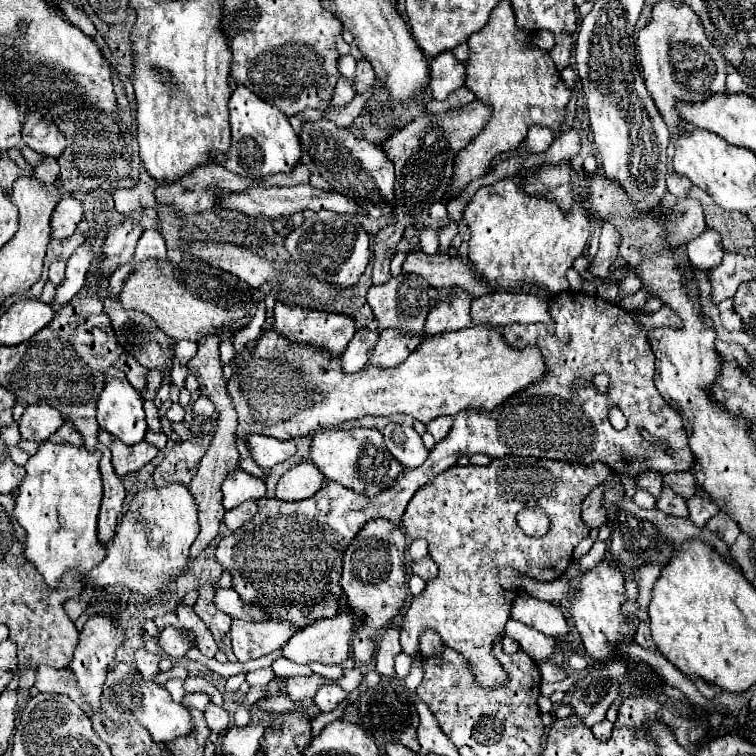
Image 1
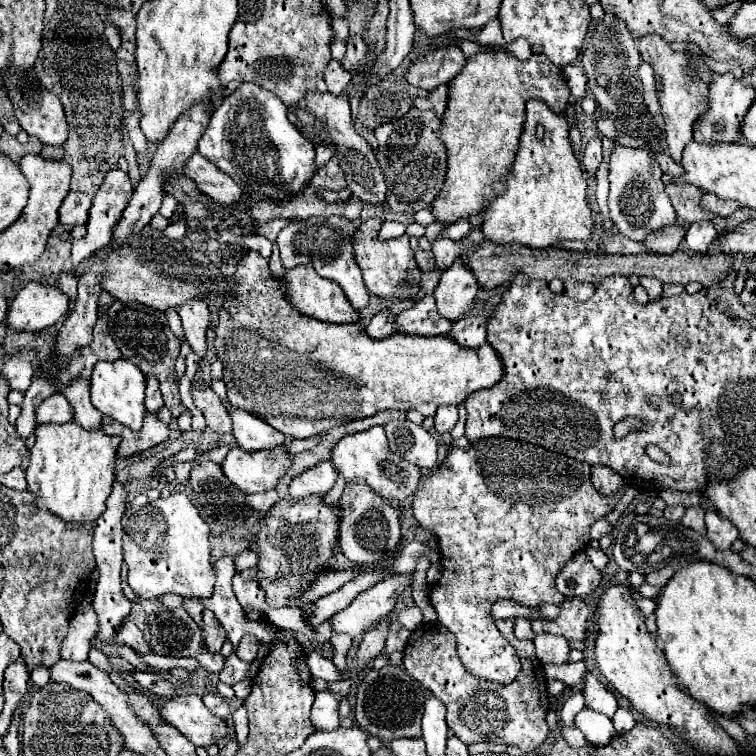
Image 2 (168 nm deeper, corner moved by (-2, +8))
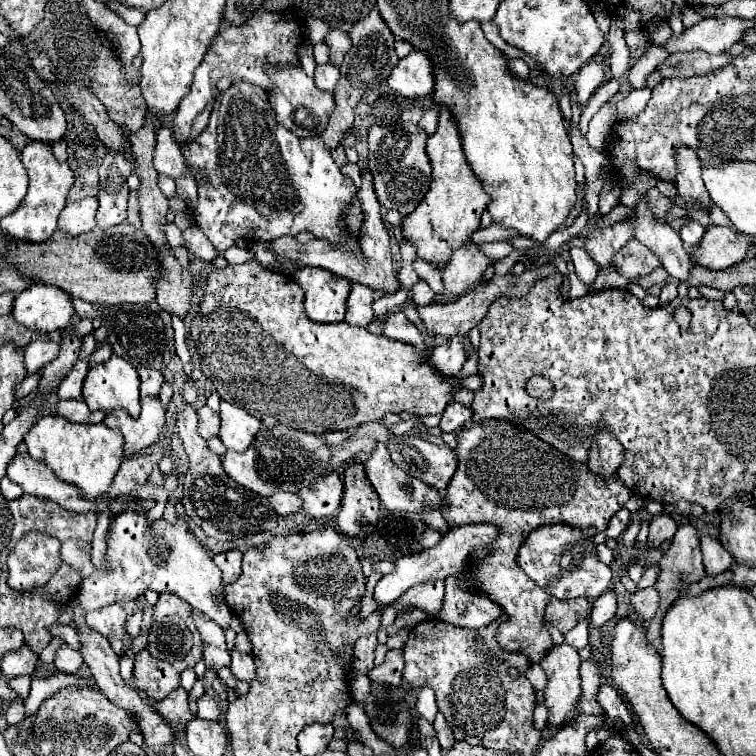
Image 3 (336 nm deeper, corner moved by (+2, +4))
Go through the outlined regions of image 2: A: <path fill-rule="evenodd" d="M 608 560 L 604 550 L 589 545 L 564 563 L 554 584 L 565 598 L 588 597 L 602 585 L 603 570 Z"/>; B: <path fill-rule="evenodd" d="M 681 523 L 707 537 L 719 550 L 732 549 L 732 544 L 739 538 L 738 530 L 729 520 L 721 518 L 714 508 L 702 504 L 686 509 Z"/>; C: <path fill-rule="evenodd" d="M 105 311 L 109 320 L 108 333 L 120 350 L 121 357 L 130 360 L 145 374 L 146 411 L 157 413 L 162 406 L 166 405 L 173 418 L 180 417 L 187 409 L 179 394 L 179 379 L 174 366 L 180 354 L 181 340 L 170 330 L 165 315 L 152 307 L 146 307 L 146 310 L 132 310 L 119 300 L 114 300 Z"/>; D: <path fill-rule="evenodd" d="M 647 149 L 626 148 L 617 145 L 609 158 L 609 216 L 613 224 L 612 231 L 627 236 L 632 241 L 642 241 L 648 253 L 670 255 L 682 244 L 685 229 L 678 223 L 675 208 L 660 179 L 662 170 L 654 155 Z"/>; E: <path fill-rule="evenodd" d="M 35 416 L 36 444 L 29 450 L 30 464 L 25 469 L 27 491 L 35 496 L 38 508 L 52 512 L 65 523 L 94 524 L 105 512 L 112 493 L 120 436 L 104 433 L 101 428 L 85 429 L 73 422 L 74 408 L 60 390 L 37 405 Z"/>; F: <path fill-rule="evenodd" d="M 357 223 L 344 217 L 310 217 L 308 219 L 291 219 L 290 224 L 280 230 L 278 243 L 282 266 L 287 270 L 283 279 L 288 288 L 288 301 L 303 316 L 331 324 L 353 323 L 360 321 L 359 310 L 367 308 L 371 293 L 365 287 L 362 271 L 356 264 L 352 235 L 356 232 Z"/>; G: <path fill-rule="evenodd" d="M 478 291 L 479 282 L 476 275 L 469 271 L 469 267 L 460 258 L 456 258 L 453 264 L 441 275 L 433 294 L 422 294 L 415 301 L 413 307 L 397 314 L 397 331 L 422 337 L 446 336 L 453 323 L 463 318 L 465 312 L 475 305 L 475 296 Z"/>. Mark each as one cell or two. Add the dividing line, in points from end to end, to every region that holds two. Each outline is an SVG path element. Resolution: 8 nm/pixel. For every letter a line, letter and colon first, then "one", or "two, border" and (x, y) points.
A: two, border (584, 551), (583, 553), (586, 557), (602, 571)
B: two, border (706, 508), (704, 511), (704, 522), (707, 536)
C: two, border (146, 377), (153, 376), (158, 381), (162, 401), (165, 404)
D: two, border (677, 224), (657, 228), (648, 233), (643, 238), (643, 241)
E: two, border (72, 421), (60, 423), (44, 422), (37, 425)
F: two, border (287, 271), (291, 267), (310, 264), (321, 277), (331, 279), (358, 311)
G: two, border (433, 294), (437, 311), (452, 323)

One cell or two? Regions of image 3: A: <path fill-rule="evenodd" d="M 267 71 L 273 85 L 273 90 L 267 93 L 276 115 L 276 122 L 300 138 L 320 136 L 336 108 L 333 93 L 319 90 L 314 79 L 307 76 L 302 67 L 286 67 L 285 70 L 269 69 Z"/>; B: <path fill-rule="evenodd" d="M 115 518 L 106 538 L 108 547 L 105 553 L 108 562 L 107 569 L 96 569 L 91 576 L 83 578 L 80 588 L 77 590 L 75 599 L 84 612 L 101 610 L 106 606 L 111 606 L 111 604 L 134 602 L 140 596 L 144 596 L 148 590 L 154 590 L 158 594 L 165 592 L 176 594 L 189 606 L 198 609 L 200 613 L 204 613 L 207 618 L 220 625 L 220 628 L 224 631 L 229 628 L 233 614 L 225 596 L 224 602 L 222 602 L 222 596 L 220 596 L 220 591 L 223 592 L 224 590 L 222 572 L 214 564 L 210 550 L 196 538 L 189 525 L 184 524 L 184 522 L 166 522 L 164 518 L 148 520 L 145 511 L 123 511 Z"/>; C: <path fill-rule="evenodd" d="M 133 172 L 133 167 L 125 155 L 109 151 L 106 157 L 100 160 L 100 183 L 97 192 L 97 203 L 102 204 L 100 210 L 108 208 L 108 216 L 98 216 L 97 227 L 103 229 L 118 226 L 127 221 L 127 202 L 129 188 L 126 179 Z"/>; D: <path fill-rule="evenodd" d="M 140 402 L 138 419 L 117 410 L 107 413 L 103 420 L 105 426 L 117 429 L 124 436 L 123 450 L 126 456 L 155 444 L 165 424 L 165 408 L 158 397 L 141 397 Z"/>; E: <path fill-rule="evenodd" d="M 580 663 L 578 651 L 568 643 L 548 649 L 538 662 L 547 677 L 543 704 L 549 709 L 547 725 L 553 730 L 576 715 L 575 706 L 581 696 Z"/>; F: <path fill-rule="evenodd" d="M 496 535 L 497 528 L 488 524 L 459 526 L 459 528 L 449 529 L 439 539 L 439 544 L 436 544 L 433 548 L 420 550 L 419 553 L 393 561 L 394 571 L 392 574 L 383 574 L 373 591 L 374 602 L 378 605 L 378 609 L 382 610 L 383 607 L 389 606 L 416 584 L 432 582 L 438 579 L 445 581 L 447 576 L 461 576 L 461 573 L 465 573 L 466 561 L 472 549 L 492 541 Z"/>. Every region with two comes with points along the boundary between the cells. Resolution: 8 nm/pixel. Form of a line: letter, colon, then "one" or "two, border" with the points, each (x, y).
A: one
B: one
C: one
D: one
E: one
F: one

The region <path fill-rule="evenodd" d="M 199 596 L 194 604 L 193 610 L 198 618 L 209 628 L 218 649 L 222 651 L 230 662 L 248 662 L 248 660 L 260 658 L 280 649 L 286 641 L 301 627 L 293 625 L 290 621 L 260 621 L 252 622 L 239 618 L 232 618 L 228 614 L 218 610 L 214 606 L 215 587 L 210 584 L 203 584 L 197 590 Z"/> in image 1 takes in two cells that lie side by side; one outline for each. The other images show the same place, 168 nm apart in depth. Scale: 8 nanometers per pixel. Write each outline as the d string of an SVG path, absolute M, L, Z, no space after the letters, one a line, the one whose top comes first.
M203 584L197 592L199 596L193 607L195 614L209 628L218 649L227 656L228 661L237 662L232 650L230 636L230 626L233 618L214 606L214 585Z
M239 618L231 621L231 646L237 662L260 658L280 649L301 627L290 621L252 622Z

